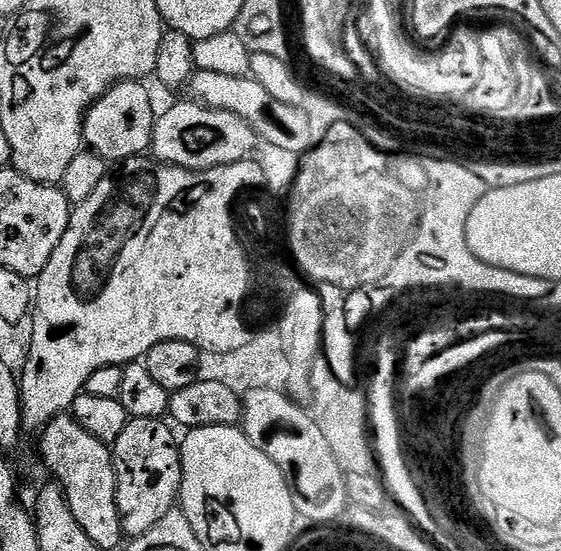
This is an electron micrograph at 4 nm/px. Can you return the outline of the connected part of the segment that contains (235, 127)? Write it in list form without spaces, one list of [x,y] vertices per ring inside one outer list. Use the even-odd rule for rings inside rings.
[[[183,102],[157,115],[152,128],[151,155],[159,163],[174,164],[178,168],[189,168],[201,172],[249,159],[253,155],[258,137],[252,127],[242,118],[229,112],[207,108],[204,104]]]

